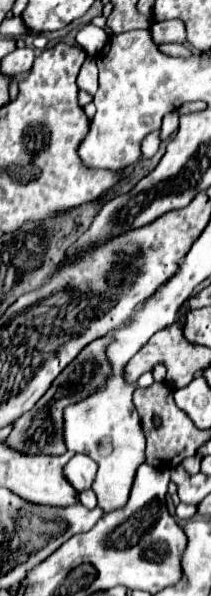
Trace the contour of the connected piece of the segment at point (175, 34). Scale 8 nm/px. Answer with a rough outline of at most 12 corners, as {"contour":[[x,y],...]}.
{"contour":[[175,20],[155,22],[151,38],[157,44],[185,42],[185,30]]}

